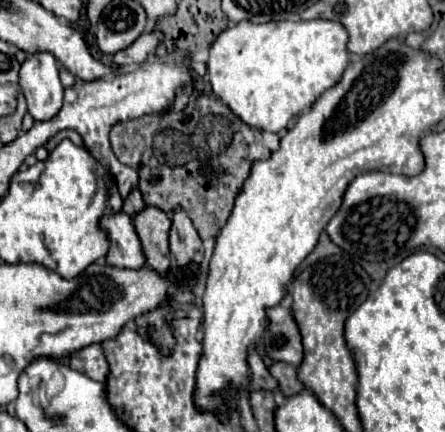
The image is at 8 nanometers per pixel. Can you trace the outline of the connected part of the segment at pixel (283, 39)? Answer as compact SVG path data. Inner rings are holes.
M242 20L226 28L210 48L208 60L208 76L214 94L224 100L236 116L240 116L248 126L280 132L288 126L294 116L300 116L306 108L310 108L316 98L338 84L346 66L348 66L348 32L340 22L334 20L298 20L298 22L268 22L268 24L252 24Z

